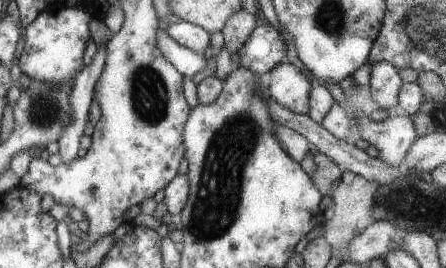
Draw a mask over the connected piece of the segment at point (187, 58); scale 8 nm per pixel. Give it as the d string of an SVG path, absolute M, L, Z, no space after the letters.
M157 28L157 47L161 49L161 53L173 63L182 75L192 77L200 71L206 69L208 60L204 59L201 53L194 53L188 48L178 45L168 34L162 29Z

